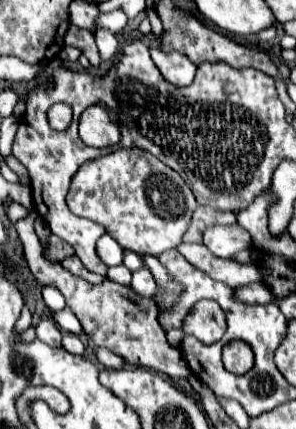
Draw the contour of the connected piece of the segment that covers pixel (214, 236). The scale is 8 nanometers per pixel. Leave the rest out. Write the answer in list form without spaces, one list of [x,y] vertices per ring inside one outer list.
[[[212,224],[204,232],[204,244],[218,258],[234,258],[242,250],[252,250],[254,242],[240,224]]]

